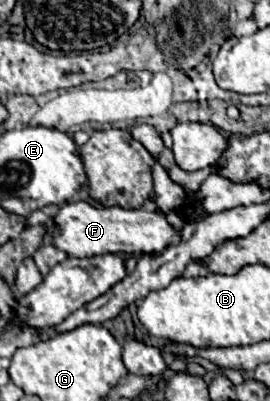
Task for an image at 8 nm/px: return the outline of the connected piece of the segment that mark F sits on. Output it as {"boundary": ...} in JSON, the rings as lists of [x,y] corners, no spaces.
{"boundary":[[[71,202],[61,206],[53,216],[53,220],[55,220],[53,226],[55,246],[63,248],[63,252],[77,258],[91,258],[105,252],[155,254],[155,252],[163,252],[169,246],[179,244],[181,240],[181,234],[167,222],[163,212],[147,210],[147,208],[139,208],[139,210],[125,210],[119,206],[95,208],[87,202]]]}

